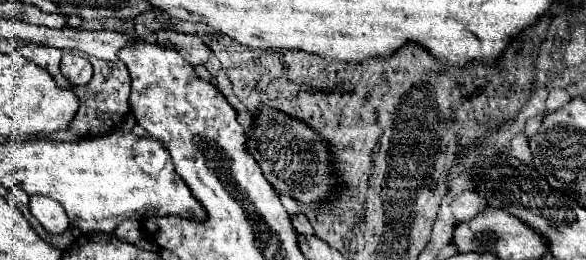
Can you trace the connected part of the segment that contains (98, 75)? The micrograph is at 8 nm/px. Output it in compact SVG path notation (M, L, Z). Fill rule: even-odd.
M89 57L93 65L93 79L87 85L75 87L69 85L69 89L79 97L79 111L67 125L69 131L73 131L77 137L97 137L97 135L107 135L119 129L123 123L123 117L129 113L129 87L131 87L131 77L123 61L97 61L95 57Z

